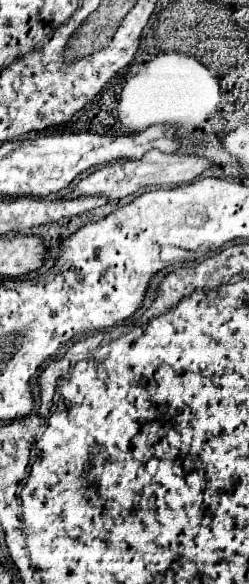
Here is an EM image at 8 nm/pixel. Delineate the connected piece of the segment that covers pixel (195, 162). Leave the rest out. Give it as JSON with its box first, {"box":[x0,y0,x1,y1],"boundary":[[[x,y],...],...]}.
{"box":[68,150,214,200],"boundary":[[[160,150],[146,152],[140,160],[126,160],[126,162],[112,162],[104,164],[94,174],[86,176],[78,182],[78,186],[68,194],[70,198],[78,196],[106,196],[108,200],[122,200],[126,196],[136,194],[144,186],[172,186],[172,184],[186,184],[194,178],[202,176],[208,168],[214,166],[214,160],[202,158],[202,156],[178,156],[178,154],[166,154]]]}

